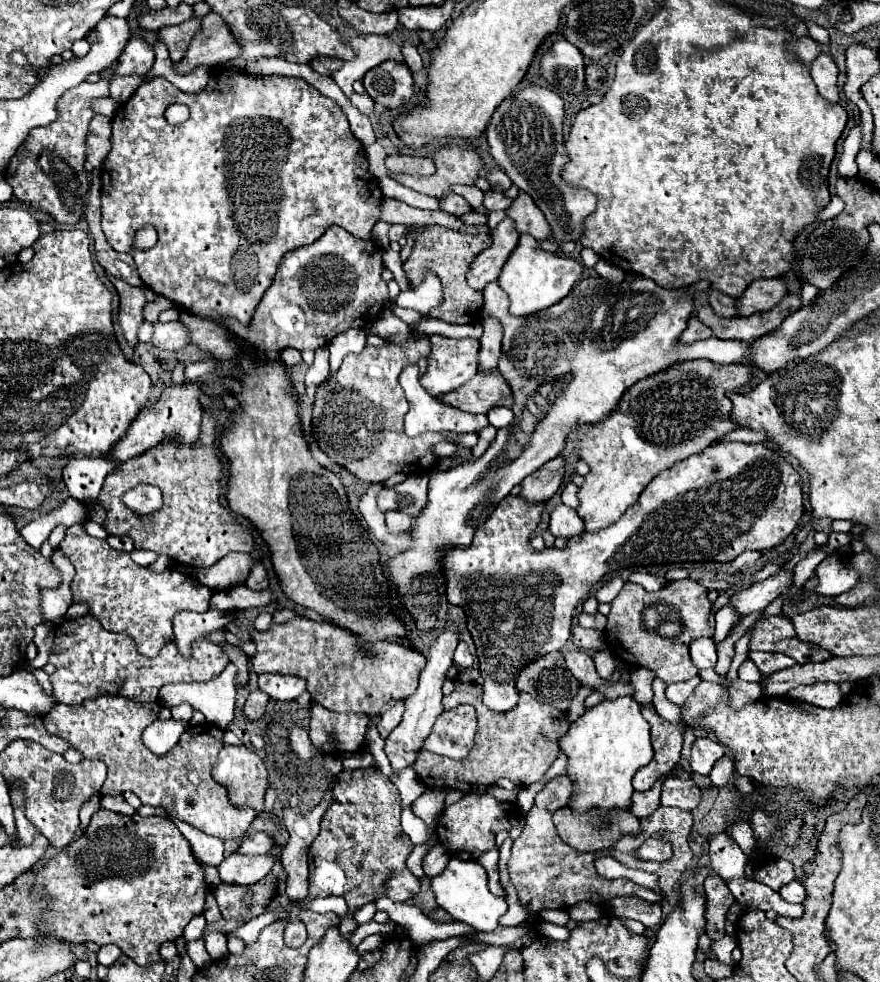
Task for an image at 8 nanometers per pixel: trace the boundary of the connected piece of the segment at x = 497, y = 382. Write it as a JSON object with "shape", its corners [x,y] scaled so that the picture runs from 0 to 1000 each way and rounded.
{"shape":[[[543,380],[536,388],[527,390],[523,396],[500,404],[507,412],[527,416],[532,421],[555,421],[559,414],[570,412],[573,406],[582,404],[577,388],[568,380]]]}

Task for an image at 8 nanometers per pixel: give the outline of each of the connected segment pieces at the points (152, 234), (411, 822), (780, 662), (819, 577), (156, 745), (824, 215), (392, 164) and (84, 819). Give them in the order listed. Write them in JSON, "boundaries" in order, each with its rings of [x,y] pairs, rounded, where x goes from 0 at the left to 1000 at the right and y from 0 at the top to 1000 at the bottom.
{"boundaries":[[[[166,229],[155,237],[152,252],[159,255],[173,253],[180,244],[178,235],[173,229]]],[[[466,820],[457,826],[457,844],[468,854],[470,860],[475,860],[480,856],[486,856],[486,852],[489,852],[489,844],[468,828]]],[[[852,665],[852,671],[859,675],[859,679],[864,681],[866,687],[900,679],[905,673],[900,673],[900,669],[891,667],[891,665]]],[[[952,565],[939,567],[930,577],[927,577],[927,604],[939,606],[939,608],[950,608],[959,602],[966,602],[973,592],[975,584],[964,581],[957,575],[957,569]]],[[[191,732],[191,734],[175,734],[173,738],[168,738],[164,742],[161,755],[168,763],[173,763],[173,767],[177,769],[186,769],[191,767],[205,753],[205,748],[211,744],[214,736],[209,734],[200,734],[200,732]]],[[[945,201],[945,205],[930,217],[927,225],[941,225],[941,223],[948,223],[957,213],[959,213],[959,207],[957,207],[952,201]]],[[[441,158],[439,170],[443,176],[466,176],[466,178],[491,178],[495,170],[486,160],[475,158]]],[[[107,808],[91,824],[91,844],[98,844],[100,842],[100,836],[102,832],[114,824],[114,808]]]]}

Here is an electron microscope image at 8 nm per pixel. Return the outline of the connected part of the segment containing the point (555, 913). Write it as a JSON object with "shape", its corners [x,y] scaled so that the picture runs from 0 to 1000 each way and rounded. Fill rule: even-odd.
{"shape":[[[618,926],[618,928],[614,928],[614,934],[620,938],[627,938],[632,942],[643,942],[648,938],[648,932],[643,926]]]}

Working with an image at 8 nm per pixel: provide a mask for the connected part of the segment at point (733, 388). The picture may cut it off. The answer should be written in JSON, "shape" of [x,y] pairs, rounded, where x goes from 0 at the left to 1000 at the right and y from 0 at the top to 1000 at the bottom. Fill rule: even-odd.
{"shape":[[[802,366],[766,370],[764,374],[745,382],[723,388],[709,400],[702,416],[695,423],[691,423],[682,431],[670,431],[668,439],[652,449],[659,467],[666,469],[670,476],[670,482],[664,484],[664,492],[657,498],[657,520],[666,533],[666,541],[675,543],[686,535],[695,535],[695,531],[702,531],[702,526],[709,524],[709,520],[723,512],[727,502],[748,482],[761,478],[766,471],[789,461],[800,459],[802,455],[820,447],[825,441],[839,437],[839,431],[832,429],[832,408],[827,406],[827,400],[839,400],[841,396],[852,392],[855,386],[857,382],[850,372],[814,372]],[[798,374],[807,376],[798,380]]]}

